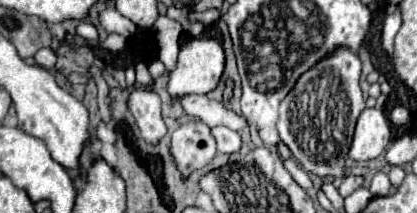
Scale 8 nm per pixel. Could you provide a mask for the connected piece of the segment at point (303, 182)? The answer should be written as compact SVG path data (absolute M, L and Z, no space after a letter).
M284 160L284 166L286 166L286 170L292 174L292 178L294 178L302 188L306 188L306 190L308 190L308 188L312 186L312 180L310 180L308 172L304 172L302 168L298 168L294 160Z

